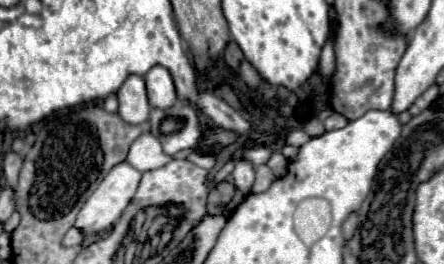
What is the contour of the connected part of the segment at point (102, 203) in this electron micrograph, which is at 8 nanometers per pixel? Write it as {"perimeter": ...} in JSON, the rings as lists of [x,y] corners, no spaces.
{"perimeter":[[[127,161],[115,165],[79,211],[75,227],[79,227],[85,235],[109,229],[129,205],[139,181],[141,171],[133,165]]]}

